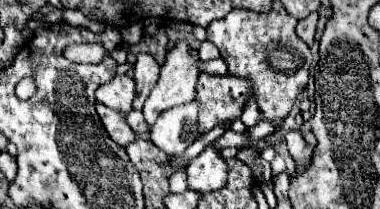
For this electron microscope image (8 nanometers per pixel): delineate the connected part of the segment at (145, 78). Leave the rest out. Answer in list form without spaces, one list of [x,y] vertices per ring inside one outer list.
[[[139,53],[137,55],[137,63],[133,67],[133,79],[137,83],[137,95],[133,101],[133,109],[141,111],[145,99],[149,97],[151,89],[155,87],[157,79],[159,79],[159,65],[157,61],[149,55],[149,53]]]

